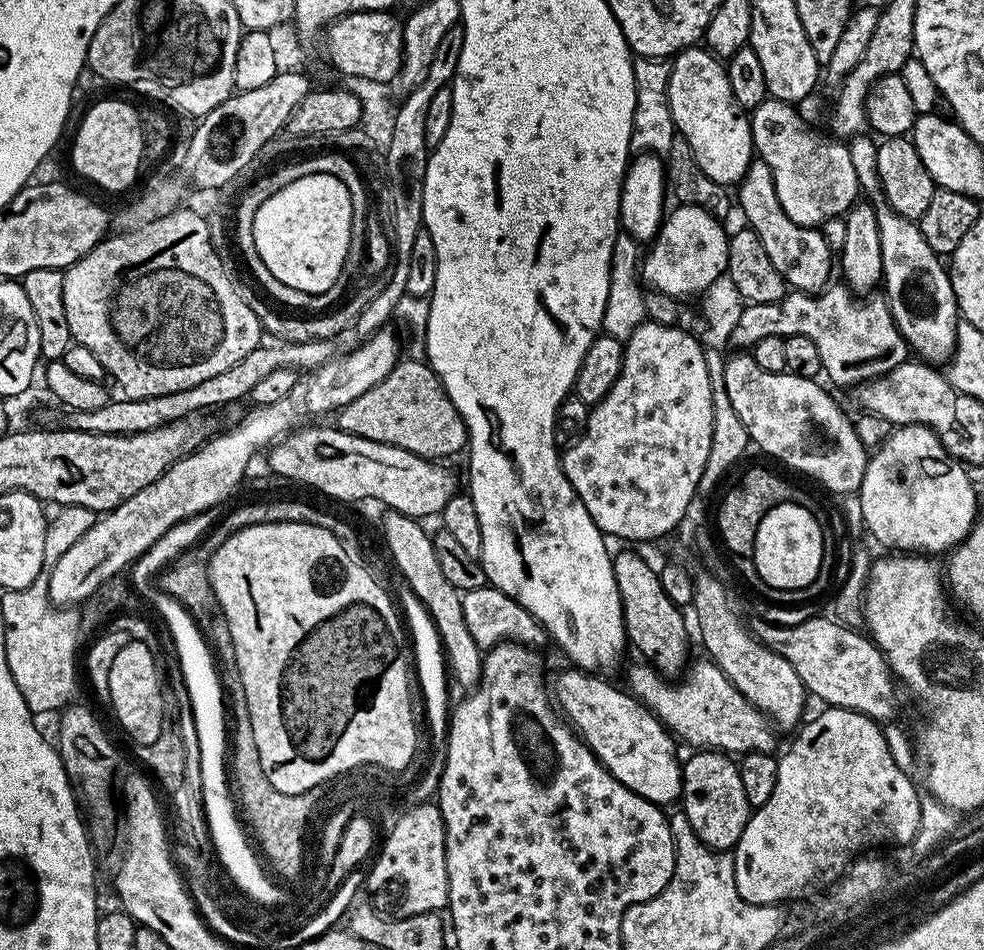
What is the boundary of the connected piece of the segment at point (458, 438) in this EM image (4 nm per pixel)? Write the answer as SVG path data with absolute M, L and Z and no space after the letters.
M401 359L378 386L370 386L366 394L339 409L338 427L351 437L401 447L433 462L442 458L439 456L463 453L468 447L464 419L458 414L454 402L450 402L432 365L420 360Z

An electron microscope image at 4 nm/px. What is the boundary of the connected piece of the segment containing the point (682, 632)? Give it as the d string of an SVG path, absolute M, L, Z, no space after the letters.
M617 551L613 555L612 565L614 566L614 582L622 598L624 629L628 635L627 643L631 647L633 644L644 655L641 657L661 676L679 677L690 664L688 624L680 613L683 612L681 605L675 604L666 594L666 590L662 590L659 571L655 567L652 569L638 553Z

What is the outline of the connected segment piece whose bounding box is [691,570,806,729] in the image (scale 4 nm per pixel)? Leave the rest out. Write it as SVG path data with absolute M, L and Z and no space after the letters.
M704 570L697 571L694 579L696 593L691 607L696 608L696 620L700 623L700 640L704 643L705 650L709 652L705 653L712 663L717 664L722 670L722 674L730 678L732 685L759 712L764 713L777 729L792 727L795 729L805 719L806 689L802 678L798 678L794 666L790 666L786 658L774 654L774 650L770 650L764 643L757 640L752 635L749 625L740 621L740 616L736 613L727 590L724 589L723 579L709 575Z

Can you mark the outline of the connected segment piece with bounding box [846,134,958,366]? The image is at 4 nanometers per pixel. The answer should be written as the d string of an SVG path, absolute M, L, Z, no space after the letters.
M861 134L851 137L846 145L860 183L860 192L876 210L878 238L882 242L882 292L890 306L890 314L909 349L915 355L917 352L925 360L925 365L947 365L955 354L958 313L954 286L945 261L937 252L930 250L930 242L922 238L917 221L906 219L889 206L878 178L877 141L871 135Z

